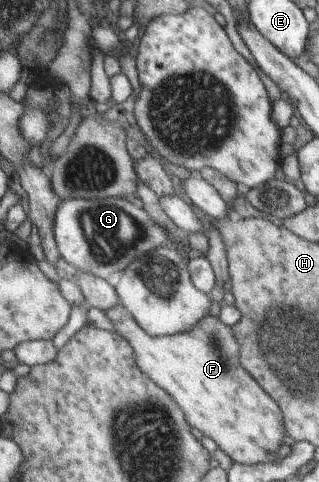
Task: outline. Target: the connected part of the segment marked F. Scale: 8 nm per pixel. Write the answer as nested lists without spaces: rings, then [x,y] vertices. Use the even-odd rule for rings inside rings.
[[[123,306],[105,311],[105,316],[115,326],[117,332],[134,346],[138,365],[153,380],[159,380],[159,384],[163,384],[163,388],[167,388],[167,392],[171,393],[172,399],[175,398],[186,413],[190,425],[196,428],[200,435],[211,438],[215,446],[228,455],[233,463],[262,465],[279,460],[277,450],[285,436],[281,412],[254,377],[239,366],[238,342],[234,339],[230,326],[224,325],[218,317],[212,317],[207,313],[202,317],[201,324],[191,327],[187,332],[154,337],[145,332]]]

